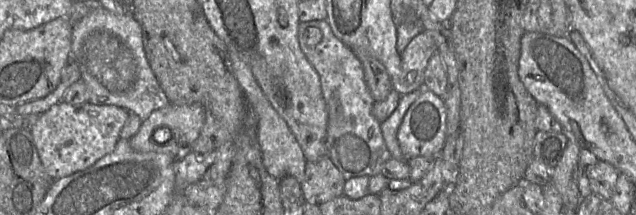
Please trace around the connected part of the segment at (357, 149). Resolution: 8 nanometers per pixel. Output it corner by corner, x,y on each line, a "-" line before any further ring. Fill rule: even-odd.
327,19
300,22
298,42
320,76
323,96
328,106
327,155
345,180
361,176
372,178
381,174
384,164
392,156
383,138
381,123
372,113
375,100
366,84
361,60
333,34
-
310,27
320,31
321,39
315,46
308,47
305,32

